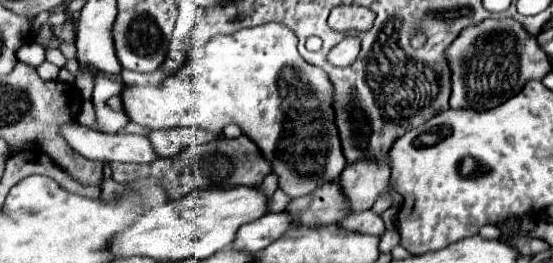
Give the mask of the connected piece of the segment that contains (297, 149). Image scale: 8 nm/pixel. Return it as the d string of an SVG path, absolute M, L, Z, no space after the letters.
M263 24L243 28L229 36L215 36L207 44L193 48L185 64L161 84L125 86L121 100L129 120L149 130L193 126L221 132L227 124L237 124L271 160L273 172L279 174L279 188L291 198L311 194L325 180L339 178L347 164L333 122L333 84L319 66L301 58L297 52L297 36L283 24Z

